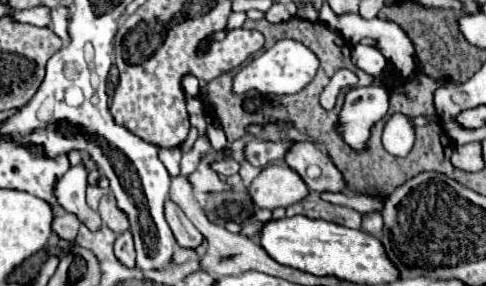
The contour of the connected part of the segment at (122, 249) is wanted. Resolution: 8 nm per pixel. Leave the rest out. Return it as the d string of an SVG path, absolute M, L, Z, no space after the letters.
M124 231L116 237L116 243L114 243L114 253L116 257L122 261L122 265L126 267L134 267L134 239L132 239L132 233L130 231Z

